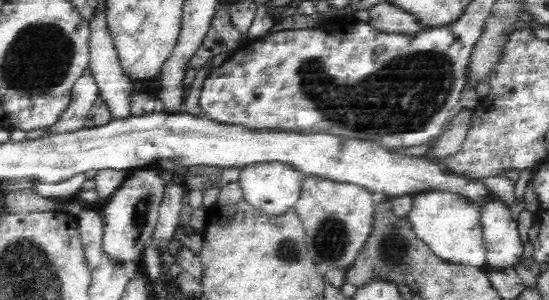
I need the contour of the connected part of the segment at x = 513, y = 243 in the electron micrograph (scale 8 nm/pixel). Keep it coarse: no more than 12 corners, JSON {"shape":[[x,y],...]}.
{"shape":[[494,196],[480,212],[486,267],[512,269],[524,245]]}

